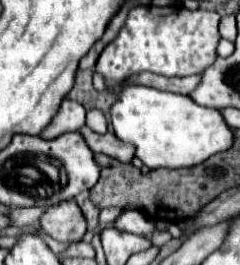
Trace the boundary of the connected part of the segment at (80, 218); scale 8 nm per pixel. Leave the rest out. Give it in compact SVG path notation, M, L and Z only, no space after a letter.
M69 200L43 214L41 230L57 242L81 242L87 232L87 222L75 200Z

